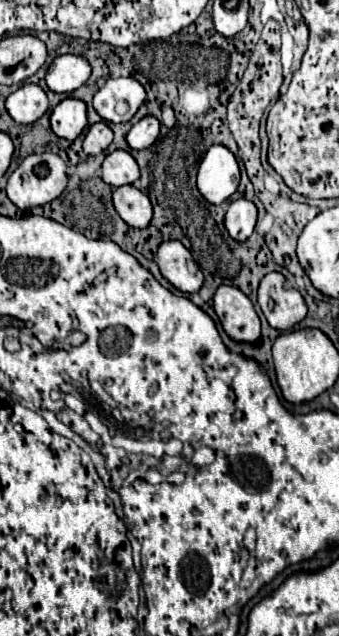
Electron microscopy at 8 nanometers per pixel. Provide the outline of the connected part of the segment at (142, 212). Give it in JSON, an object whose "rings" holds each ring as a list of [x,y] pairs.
{"rings":[[[132,185],[114,189],[114,209],[126,225],[136,229],[146,229],[152,221],[150,199]]]}

